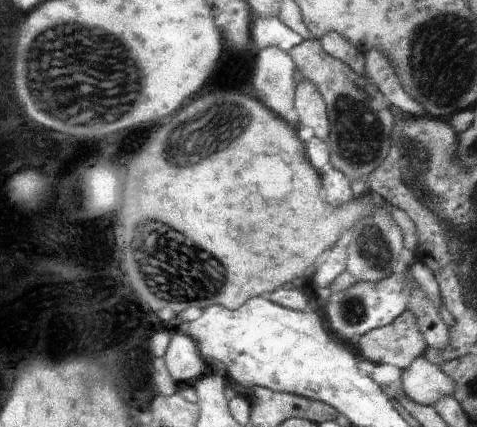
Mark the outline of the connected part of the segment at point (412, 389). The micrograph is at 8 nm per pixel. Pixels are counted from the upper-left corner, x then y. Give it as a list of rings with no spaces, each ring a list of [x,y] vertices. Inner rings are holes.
[[[421,355],[409,368],[403,370],[403,392],[410,400],[420,405],[433,405],[439,398],[453,396],[457,390],[453,378],[449,378],[440,367],[431,364]]]

